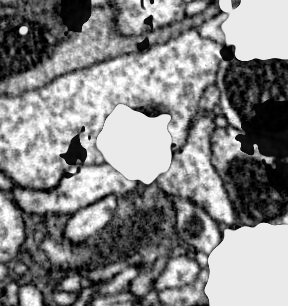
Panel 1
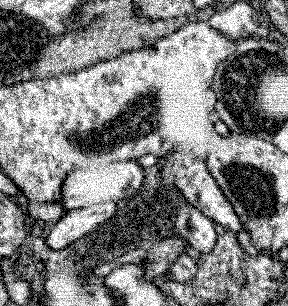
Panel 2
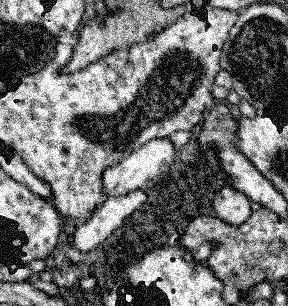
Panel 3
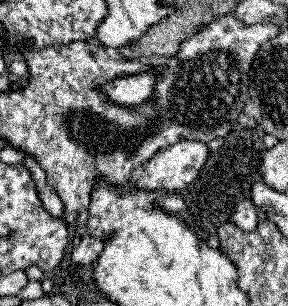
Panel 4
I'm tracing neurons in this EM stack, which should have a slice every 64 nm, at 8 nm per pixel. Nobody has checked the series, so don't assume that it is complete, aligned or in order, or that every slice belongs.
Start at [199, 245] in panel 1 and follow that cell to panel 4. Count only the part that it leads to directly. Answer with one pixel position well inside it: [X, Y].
[245, 216]

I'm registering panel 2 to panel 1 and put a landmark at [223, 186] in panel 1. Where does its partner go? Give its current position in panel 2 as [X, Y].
[216, 188]

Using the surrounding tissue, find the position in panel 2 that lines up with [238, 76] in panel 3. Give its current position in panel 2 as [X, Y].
[222, 103]

